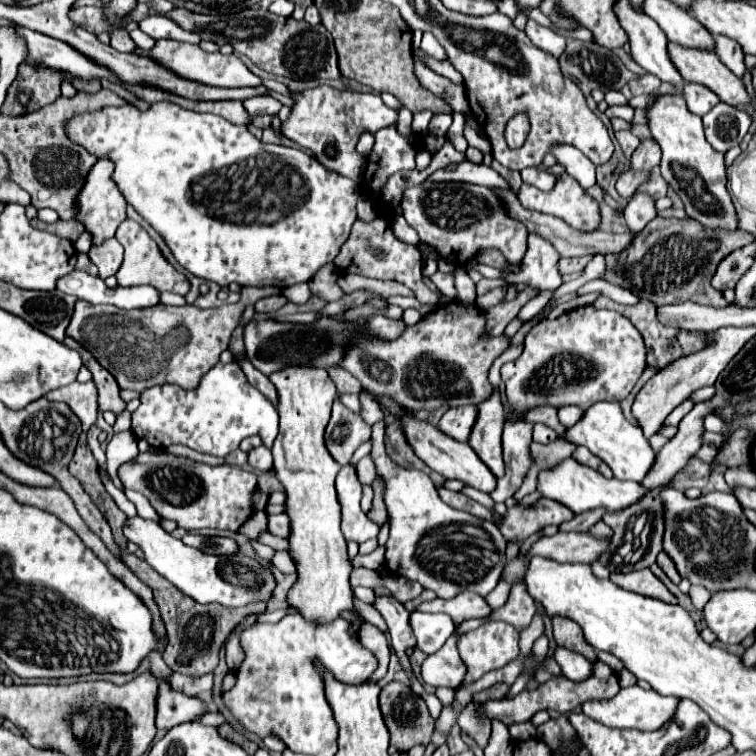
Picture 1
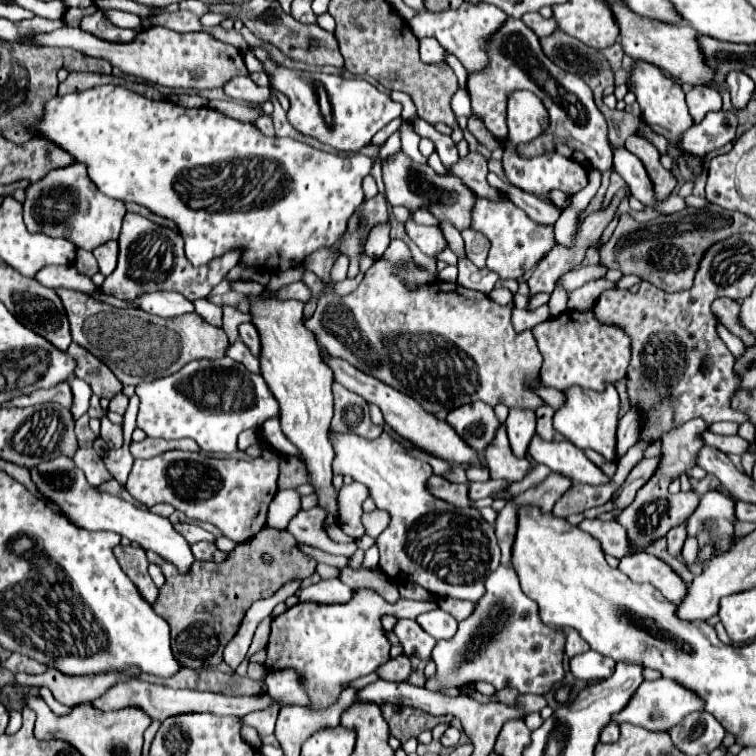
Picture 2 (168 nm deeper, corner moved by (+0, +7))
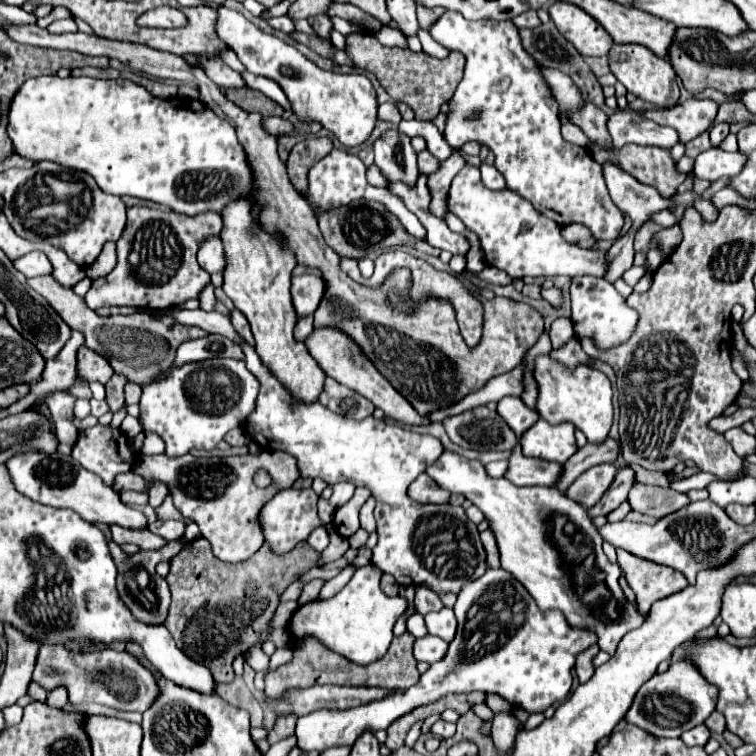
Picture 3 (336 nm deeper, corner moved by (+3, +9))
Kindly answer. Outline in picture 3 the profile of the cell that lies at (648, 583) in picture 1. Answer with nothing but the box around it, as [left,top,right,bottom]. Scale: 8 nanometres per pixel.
[618,550,688,610]

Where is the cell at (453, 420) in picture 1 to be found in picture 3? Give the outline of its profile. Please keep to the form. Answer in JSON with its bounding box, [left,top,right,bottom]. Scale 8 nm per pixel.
[444,406,518,452]

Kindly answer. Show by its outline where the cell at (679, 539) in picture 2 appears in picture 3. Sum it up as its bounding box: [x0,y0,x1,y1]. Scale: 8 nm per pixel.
[628,482,690,520]

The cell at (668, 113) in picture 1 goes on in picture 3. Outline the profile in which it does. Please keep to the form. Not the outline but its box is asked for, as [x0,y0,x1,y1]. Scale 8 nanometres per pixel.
[608,44,680,108]

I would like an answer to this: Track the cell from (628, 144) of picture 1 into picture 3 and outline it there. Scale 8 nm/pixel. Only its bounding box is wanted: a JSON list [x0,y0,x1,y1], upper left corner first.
[591,144,686,198]

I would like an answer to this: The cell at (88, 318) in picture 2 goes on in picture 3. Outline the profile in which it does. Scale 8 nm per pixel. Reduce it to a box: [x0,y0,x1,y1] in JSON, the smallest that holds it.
[28,276,208,386]

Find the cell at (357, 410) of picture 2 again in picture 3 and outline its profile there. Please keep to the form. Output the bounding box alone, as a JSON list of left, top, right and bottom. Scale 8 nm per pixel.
[318,378,374,420]

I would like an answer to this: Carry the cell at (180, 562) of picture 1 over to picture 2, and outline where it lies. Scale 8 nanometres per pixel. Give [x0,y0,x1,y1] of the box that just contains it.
[29,456,195,572]

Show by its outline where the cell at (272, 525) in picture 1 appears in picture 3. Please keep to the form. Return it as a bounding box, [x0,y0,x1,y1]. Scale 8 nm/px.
[306,526,330,552]

